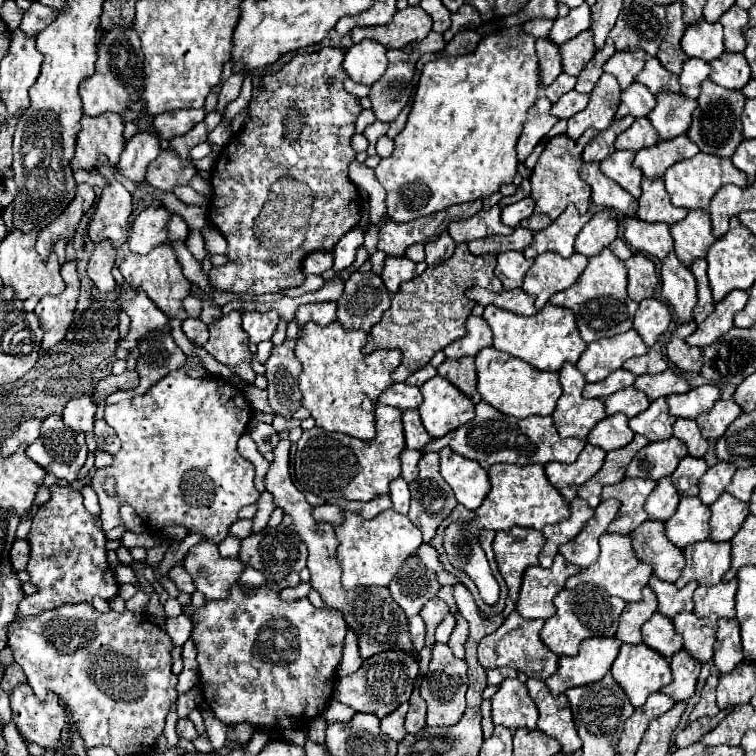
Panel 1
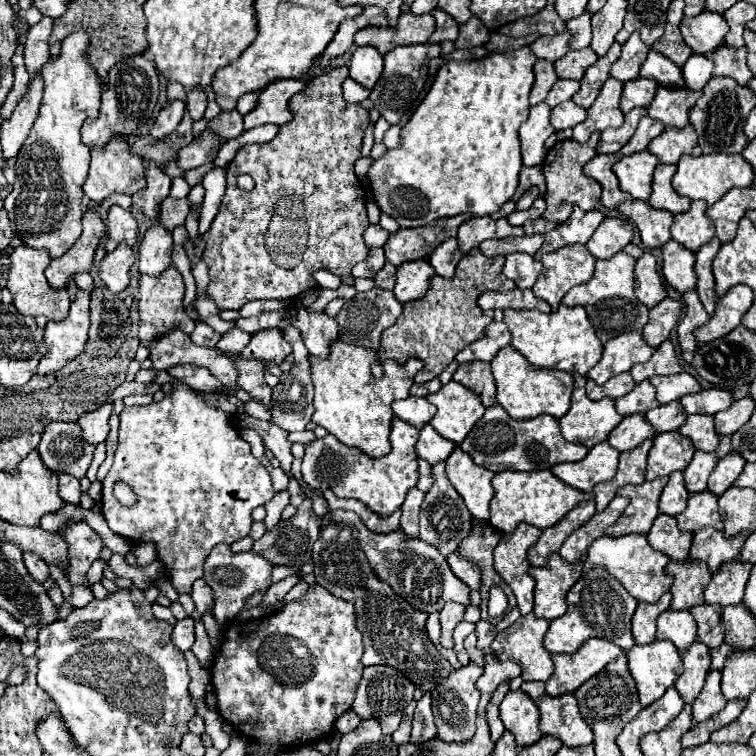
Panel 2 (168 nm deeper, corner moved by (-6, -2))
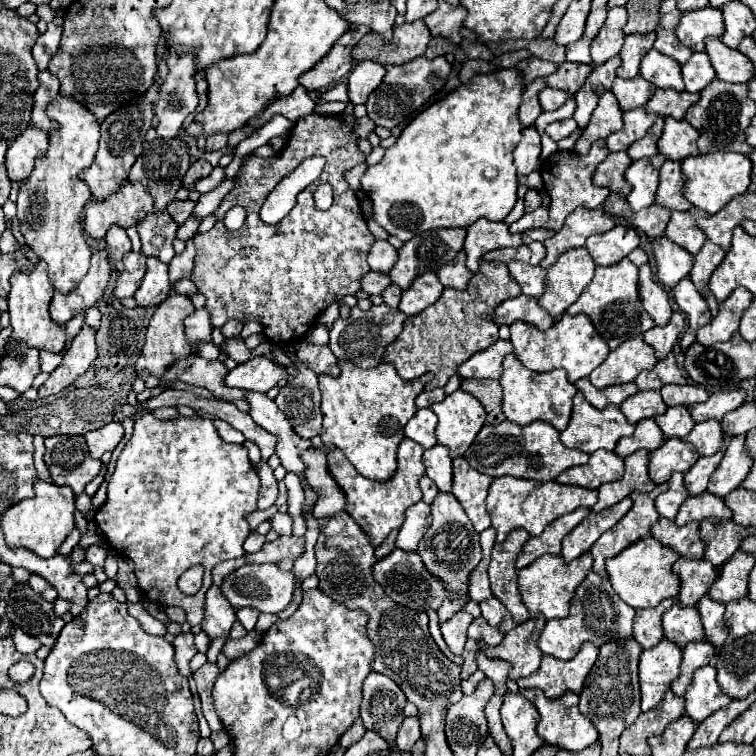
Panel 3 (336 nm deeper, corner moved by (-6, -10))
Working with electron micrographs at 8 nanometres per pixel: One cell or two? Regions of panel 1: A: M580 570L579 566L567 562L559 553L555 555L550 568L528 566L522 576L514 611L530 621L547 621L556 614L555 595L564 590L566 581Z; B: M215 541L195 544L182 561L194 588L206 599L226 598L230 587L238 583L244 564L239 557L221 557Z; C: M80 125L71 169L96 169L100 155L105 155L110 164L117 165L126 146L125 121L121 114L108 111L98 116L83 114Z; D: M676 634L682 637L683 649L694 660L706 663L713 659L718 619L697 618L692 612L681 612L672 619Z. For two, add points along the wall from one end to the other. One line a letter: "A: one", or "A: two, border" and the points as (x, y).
A: one
B: one
C: one
D: one

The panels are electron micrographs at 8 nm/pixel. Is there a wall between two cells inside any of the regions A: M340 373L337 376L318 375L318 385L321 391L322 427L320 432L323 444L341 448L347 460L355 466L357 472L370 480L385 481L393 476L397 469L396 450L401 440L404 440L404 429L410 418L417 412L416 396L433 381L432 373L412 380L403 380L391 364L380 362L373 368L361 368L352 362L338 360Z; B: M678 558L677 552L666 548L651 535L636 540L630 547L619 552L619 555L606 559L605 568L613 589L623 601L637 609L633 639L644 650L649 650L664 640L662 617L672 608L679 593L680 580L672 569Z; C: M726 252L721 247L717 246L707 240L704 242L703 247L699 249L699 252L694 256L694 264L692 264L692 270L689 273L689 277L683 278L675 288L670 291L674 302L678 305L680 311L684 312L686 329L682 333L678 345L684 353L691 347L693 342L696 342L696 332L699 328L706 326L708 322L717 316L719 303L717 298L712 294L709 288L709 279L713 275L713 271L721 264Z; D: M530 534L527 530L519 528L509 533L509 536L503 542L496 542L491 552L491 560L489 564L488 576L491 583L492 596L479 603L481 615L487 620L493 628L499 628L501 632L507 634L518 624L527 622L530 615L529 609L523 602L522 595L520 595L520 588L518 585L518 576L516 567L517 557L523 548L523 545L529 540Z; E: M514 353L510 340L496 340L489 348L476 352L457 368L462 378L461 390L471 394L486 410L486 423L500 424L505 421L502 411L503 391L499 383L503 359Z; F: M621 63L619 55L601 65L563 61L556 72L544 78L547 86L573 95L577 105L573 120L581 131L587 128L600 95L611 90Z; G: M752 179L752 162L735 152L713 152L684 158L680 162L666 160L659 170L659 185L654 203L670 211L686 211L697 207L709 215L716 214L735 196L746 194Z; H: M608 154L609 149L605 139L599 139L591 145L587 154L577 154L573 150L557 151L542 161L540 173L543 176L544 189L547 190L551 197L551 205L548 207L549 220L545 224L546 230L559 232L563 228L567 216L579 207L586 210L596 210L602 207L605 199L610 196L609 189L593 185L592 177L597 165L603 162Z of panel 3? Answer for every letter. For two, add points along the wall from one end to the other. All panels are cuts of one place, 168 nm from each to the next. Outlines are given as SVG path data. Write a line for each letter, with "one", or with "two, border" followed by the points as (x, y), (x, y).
A: one
B: two, border (674, 600), (669, 597), (653, 607), (637, 609)
C: two, border (687, 277), (703, 296), (712, 317)
D: two, border (492, 595), (504, 605), (511, 618), (517, 624)
E: two, border (462, 379), (480, 378), (497, 379)
F: two, border (594, 65), (584, 80), (573, 95)
G: two, border (680, 163), (680, 170), (684, 180), (681, 192), (693, 205)
H: one

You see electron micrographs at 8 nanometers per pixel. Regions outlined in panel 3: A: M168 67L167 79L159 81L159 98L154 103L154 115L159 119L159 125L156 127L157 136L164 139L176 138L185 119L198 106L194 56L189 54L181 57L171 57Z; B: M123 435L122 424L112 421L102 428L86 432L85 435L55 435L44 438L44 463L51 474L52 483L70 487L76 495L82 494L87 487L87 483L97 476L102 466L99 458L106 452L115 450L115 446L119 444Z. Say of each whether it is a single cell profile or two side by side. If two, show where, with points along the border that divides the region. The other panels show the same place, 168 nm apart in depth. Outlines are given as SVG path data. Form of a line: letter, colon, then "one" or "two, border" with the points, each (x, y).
A: one
B: two, border (84, 435), (87, 451), (98, 459)

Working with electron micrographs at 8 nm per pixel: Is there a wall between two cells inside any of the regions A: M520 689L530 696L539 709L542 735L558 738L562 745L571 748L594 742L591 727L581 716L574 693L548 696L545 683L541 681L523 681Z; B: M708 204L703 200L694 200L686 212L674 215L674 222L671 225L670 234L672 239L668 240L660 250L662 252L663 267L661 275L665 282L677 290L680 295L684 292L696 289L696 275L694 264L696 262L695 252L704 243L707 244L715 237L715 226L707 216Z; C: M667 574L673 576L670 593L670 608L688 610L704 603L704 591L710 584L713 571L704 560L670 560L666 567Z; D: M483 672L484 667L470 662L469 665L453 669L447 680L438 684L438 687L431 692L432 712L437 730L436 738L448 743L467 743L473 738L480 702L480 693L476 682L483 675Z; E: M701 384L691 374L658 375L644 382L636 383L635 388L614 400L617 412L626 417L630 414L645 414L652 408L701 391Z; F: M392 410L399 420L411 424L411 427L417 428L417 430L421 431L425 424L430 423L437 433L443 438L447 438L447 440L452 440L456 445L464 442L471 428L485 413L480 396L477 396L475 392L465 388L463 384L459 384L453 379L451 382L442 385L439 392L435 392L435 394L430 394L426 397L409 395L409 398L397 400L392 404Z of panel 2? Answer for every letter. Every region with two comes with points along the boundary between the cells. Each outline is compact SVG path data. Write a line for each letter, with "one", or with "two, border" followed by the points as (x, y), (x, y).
A: one
B: two, border (672, 239), (683, 245), (694, 252)
C: one
D: one
E: two, border (650, 379), (649, 381), (655, 389), (656, 400), (660, 404)
F: two, border (426, 396), (436, 408), (430, 422)

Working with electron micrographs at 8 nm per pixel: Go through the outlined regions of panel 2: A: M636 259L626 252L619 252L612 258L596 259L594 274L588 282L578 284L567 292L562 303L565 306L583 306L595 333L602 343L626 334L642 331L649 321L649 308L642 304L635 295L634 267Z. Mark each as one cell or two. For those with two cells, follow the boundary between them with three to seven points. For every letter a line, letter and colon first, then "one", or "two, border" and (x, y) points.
A: one

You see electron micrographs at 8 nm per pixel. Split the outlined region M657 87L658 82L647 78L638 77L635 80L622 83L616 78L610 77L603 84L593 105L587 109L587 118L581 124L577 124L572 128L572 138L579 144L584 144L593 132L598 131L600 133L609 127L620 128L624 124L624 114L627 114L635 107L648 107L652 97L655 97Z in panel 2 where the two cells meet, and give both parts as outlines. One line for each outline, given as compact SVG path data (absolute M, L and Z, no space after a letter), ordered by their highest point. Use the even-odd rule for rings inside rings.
M616 78L606 80L599 96L587 109L587 118L572 128L575 141L584 144L593 132L600 133L609 127L620 128L624 124L624 113L620 108L622 88L623 83Z
M635 78L623 83L620 98L620 108L627 114L635 107L648 107L652 97L655 97L658 82L647 78Z

